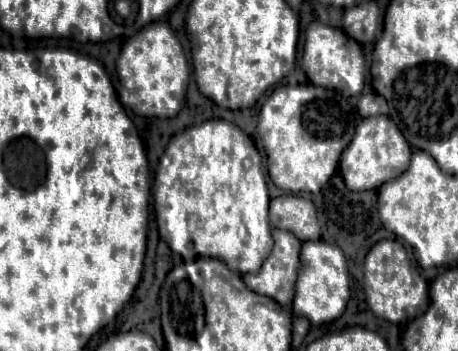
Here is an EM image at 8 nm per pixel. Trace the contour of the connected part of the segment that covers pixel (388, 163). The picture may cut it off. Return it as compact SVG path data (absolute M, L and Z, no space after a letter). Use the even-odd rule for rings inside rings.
M374 115L368 119L362 119L356 127L356 137L350 141L348 149L344 149L340 159L340 173L344 177L344 183L352 191L366 191L366 189L378 189L384 181L396 179L404 169L410 165L410 147L396 129L396 125L386 115Z

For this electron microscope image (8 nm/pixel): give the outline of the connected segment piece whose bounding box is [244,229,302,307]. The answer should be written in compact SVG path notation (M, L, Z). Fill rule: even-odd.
M274 229L272 237L274 249L270 257L264 261L258 273L244 275L244 283L248 289L272 297L284 307L290 307L300 269L302 241L282 229Z

